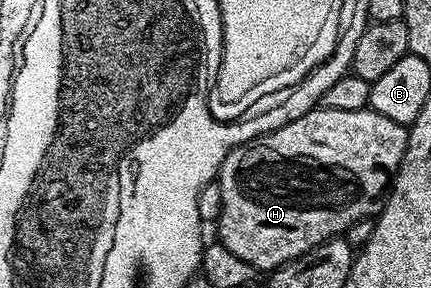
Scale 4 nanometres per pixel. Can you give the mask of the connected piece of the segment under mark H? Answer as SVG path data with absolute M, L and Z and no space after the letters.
M318 107L275 131L235 147L223 159L219 170L222 211L215 222L216 236L232 255L246 260L258 271L272 271L294 261L324 241L344 235L351 223L378 212L379 202L405 160L408 138L406 126L373 108L331 111Z

